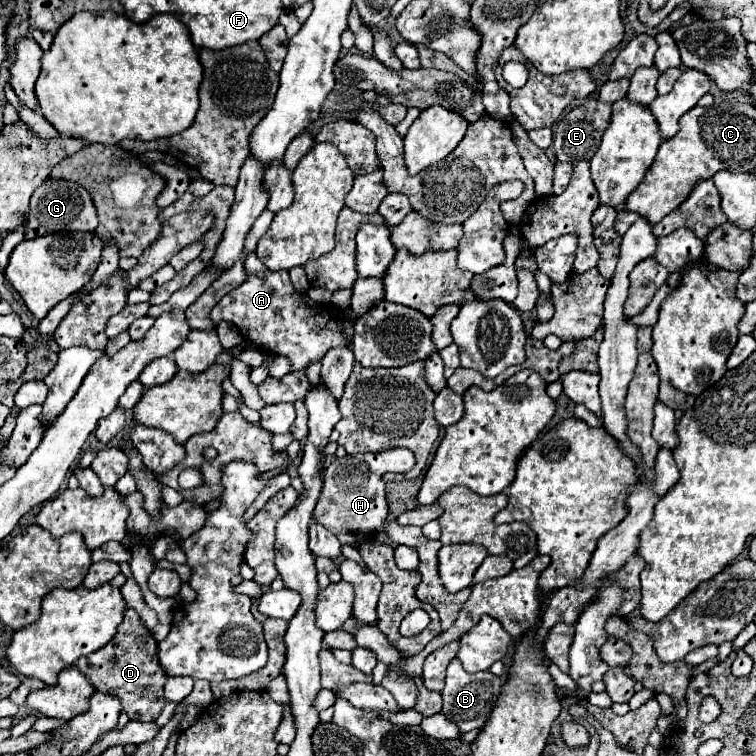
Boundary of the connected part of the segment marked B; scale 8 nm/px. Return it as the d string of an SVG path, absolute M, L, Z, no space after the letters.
M459 658L451 660L451 664L447 666L447 682L445 682L445 688L443 688L443 714L457 724L459 732L465 734L469 730L475 730L475 728L481 728L487 720L487 716L493 712L499 696L501 696L501 678L491 674L489 670L483 670L483 672L475 672L475 674L469 674L465 672L465 668L461 666Z

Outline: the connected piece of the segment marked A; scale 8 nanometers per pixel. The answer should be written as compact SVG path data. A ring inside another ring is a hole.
M251 252L243 260L247 278L243 284L227 292L211 310L215 324L221 320L231 322L239 328L241 336L249 342L255 342L259 350L273 350L291 360L291 370L307 368L311 362L321 360L323 354L335 346L347 346L349 342L341 336L343 314L331 304L319 304L299 294L291 280L289 272L271 272L265 270L265 264Z

